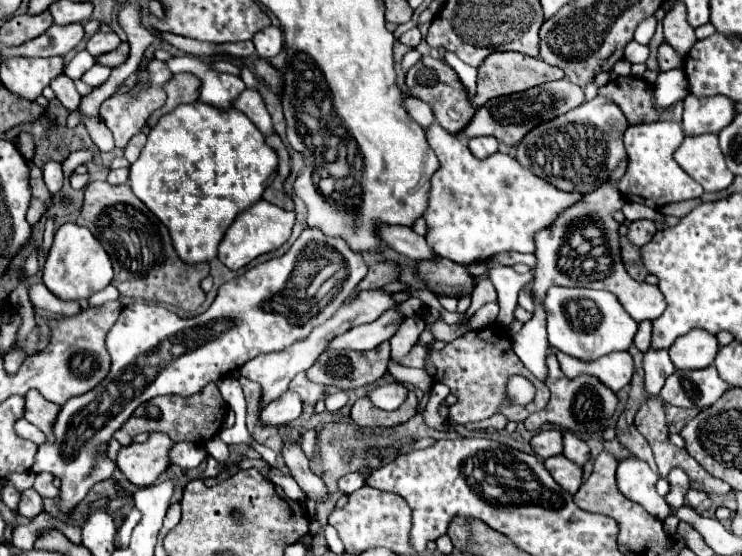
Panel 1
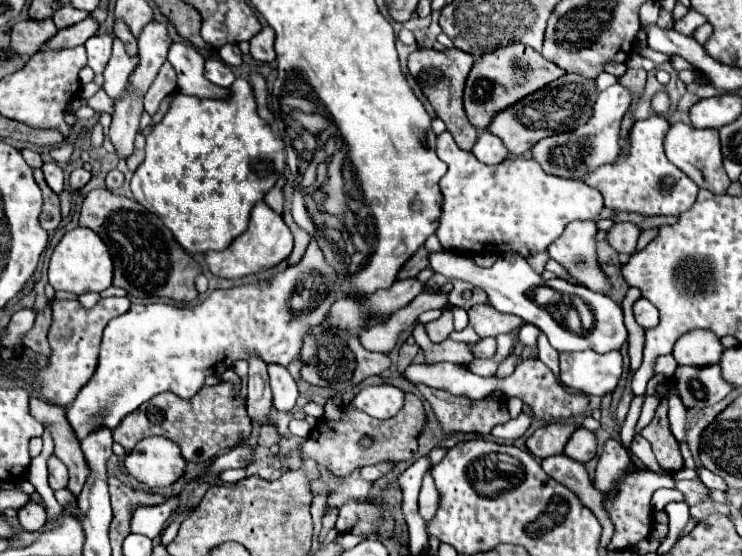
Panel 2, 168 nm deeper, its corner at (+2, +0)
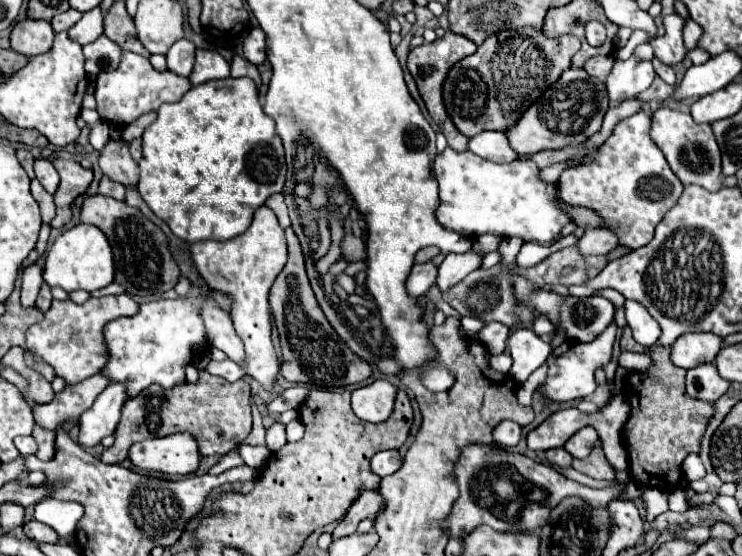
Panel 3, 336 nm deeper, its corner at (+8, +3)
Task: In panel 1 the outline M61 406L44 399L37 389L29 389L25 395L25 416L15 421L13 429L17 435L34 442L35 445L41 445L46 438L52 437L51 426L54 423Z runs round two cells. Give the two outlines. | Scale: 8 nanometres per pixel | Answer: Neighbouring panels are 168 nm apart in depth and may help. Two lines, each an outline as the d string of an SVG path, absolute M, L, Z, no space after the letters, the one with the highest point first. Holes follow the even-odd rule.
M29 389L25 395L25 419L30 421L45 436L52 437L51 426L54 423L61 406L44 399L37 389Z
M25 416L15 421L13 426L14 431L20 437L27 439L31 442L34 442L35 445L41 445L45 441L47 436L43 433L42 430L38 430L38 427L35 427L30 421L25 419Z

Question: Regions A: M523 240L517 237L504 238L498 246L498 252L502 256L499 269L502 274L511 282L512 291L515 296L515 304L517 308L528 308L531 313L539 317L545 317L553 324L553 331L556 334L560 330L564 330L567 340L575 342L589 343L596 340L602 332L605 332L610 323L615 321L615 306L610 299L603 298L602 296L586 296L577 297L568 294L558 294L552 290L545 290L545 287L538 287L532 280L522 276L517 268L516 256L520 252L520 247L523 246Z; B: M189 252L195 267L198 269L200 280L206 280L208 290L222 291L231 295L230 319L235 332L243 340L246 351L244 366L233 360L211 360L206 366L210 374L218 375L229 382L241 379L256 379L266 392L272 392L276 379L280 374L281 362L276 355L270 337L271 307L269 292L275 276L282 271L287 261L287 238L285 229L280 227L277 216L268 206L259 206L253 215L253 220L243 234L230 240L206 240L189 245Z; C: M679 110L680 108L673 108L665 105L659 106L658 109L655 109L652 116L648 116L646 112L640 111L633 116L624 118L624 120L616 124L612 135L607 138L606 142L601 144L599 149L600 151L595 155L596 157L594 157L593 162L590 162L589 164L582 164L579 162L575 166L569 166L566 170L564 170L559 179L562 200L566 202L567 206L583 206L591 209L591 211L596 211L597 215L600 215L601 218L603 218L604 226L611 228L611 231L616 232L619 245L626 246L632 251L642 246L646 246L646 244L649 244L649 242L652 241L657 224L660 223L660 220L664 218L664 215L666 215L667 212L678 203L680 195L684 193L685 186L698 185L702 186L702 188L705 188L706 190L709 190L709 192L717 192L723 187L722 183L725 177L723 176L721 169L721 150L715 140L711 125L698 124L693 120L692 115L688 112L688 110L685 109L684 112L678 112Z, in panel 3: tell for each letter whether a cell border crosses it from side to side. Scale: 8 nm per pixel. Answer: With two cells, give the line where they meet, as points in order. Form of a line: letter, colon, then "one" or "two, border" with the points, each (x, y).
A: one
B: one
C: two, border (651, 116), (649, 130), (651, 140), (661, 151), (673, 173), (685, 185)

